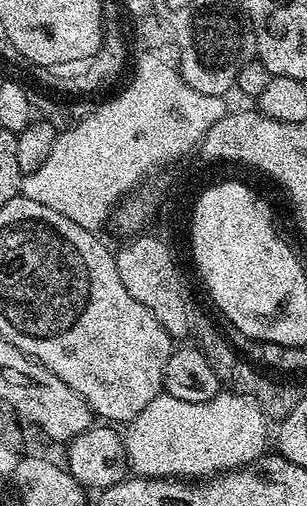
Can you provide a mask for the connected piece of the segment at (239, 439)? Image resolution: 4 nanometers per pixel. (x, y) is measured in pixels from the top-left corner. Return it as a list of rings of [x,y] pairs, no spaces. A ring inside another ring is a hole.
[[[220,391],[213,399],[205,403],[185,403],[185,399],[173,399],[173,395],[162,392],[145,407],[125,429],[127,446],[127,464],[132,474],[141,477],[177,477],[180,479],[202,479],[237,469],[241,465],[250,465],[268,452],[268,418],[240,393]]]

